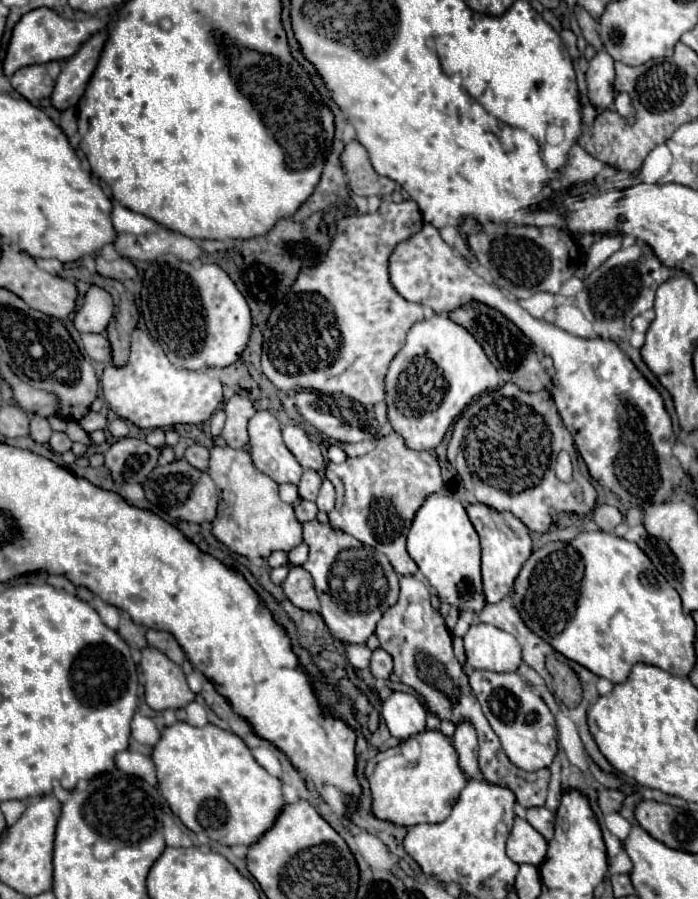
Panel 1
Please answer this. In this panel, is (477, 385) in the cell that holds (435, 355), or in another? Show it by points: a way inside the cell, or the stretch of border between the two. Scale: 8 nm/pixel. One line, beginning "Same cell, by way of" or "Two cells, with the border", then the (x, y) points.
Same cell, by way of (451, 356)

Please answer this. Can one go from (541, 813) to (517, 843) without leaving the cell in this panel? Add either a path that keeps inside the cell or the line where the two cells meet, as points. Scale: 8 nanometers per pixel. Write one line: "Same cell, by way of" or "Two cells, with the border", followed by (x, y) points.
Two cells, with the border (523, 815), (525, 819), (548, 841)

